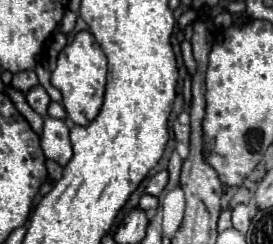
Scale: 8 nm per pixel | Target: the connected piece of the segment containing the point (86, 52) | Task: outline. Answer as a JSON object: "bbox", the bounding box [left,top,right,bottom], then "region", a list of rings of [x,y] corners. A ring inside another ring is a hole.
{"bbox":[52,30,106,126],"region":[[[88,30],[78,32],[74,40],[60,50],[58,64],[52,72],[52,86],[62,92],[62,104],[74,124],[86,126],[100,112],[106,86],[106,56]]]}

